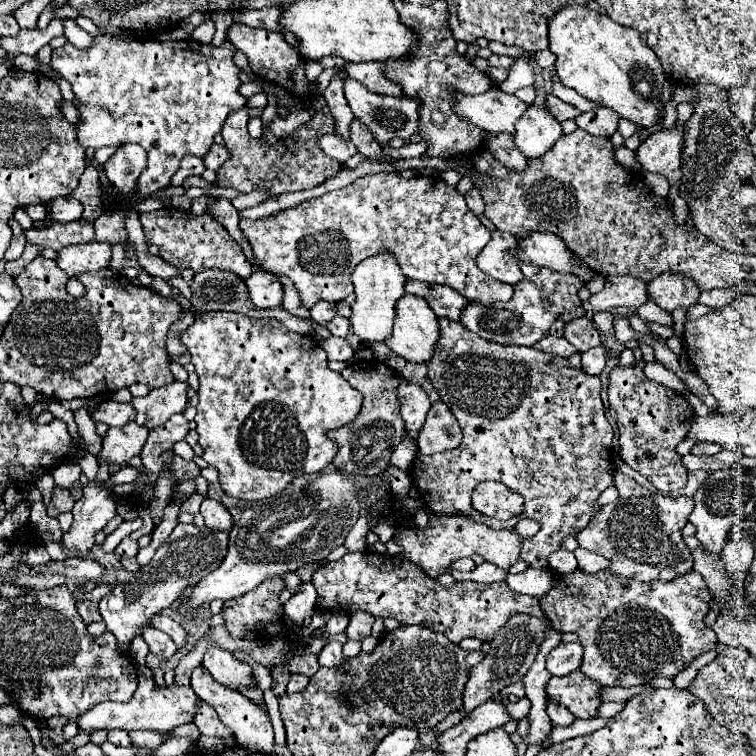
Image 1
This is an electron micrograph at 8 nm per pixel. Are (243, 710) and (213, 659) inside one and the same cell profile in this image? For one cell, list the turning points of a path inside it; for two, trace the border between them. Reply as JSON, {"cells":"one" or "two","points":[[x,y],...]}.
{"cells":"two","points":[[202,665],[208,669],[208,672],[210,672],[216,682],[223,684],[226,688],[230,688],[230,690],[241,691]]}

